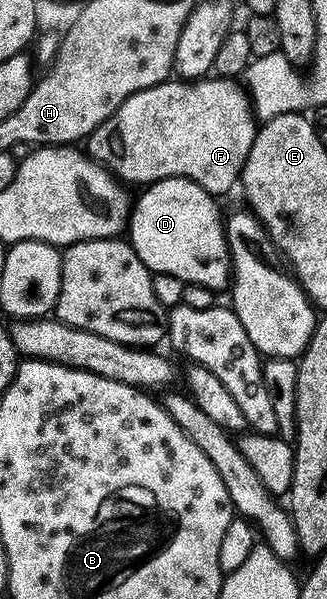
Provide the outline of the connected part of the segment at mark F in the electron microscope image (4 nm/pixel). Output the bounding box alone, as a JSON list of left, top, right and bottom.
[87,77,258,197]

